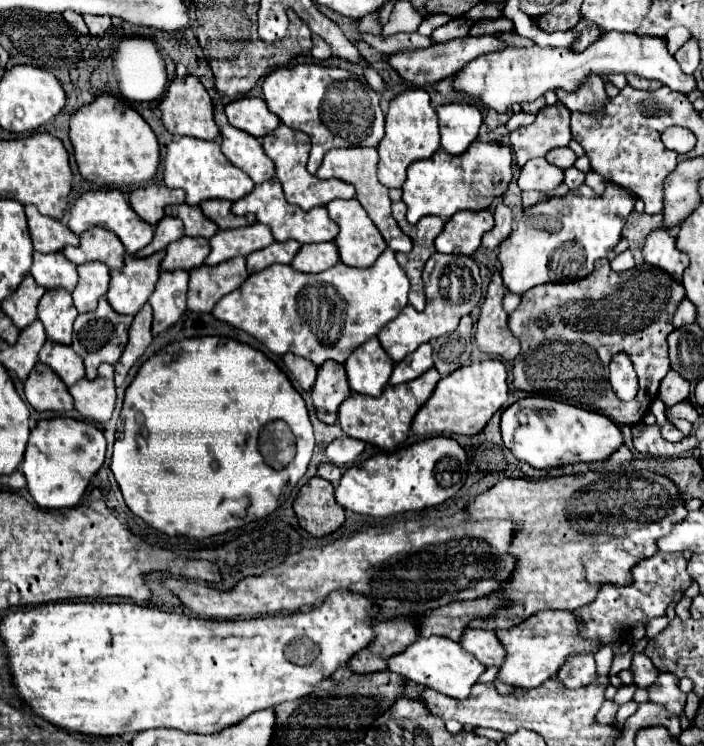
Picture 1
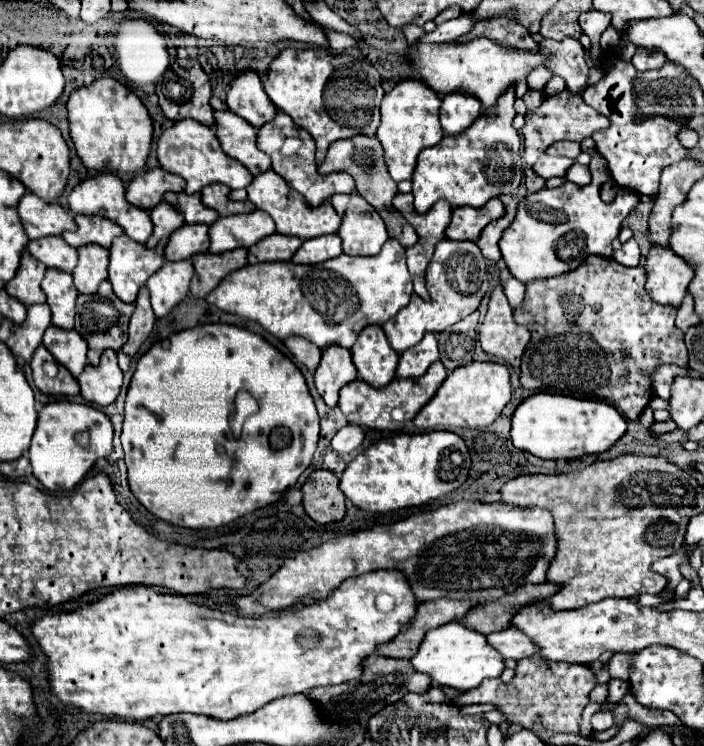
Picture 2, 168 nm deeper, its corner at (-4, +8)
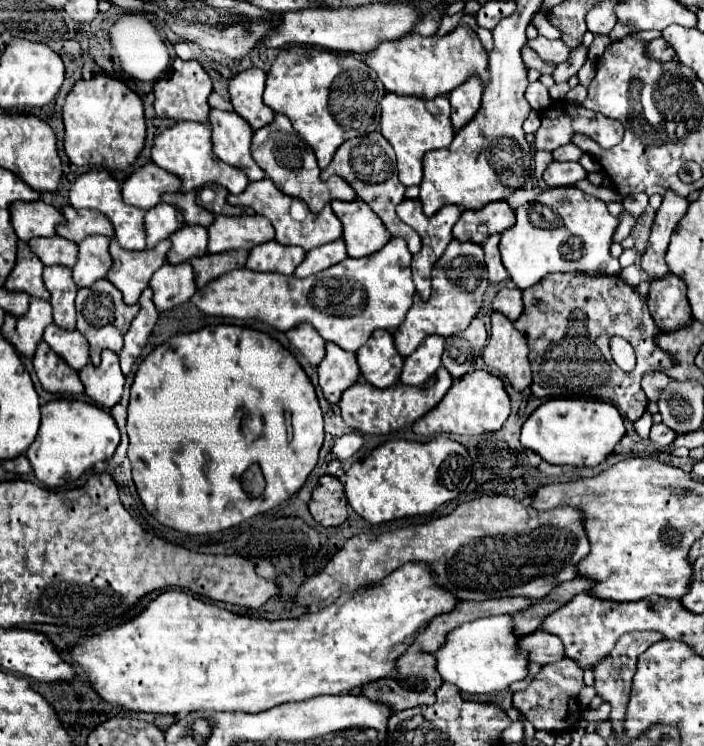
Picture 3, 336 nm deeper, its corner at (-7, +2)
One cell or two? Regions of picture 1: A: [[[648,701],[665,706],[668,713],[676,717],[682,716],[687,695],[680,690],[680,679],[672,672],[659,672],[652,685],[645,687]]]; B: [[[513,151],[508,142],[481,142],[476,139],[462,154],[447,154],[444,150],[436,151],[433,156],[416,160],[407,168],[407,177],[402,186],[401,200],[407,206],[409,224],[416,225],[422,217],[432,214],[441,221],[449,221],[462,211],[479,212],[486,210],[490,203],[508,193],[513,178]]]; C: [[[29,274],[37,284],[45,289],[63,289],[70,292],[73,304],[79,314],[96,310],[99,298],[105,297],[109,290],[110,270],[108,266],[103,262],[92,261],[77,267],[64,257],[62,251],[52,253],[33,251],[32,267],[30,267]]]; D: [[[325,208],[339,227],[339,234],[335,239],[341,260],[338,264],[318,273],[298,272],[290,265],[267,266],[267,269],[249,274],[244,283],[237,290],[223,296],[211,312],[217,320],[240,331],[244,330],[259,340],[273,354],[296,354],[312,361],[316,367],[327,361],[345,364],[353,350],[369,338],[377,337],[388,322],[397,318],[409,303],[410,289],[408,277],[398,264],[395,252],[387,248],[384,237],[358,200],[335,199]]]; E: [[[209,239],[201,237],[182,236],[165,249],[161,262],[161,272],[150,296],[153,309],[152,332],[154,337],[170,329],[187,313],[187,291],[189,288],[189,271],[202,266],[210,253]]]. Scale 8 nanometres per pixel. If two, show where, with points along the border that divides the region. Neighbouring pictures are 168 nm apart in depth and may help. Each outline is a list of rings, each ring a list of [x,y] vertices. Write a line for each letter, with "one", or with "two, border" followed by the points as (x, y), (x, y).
A: one
B: one
C: two, border (77, 267), (78, 278), (72, 292)
D: two, border (386, 246), (368, 267), (354, 267), (340, 261)
E: two, border (161, 270), (184, 269), (188, 271)

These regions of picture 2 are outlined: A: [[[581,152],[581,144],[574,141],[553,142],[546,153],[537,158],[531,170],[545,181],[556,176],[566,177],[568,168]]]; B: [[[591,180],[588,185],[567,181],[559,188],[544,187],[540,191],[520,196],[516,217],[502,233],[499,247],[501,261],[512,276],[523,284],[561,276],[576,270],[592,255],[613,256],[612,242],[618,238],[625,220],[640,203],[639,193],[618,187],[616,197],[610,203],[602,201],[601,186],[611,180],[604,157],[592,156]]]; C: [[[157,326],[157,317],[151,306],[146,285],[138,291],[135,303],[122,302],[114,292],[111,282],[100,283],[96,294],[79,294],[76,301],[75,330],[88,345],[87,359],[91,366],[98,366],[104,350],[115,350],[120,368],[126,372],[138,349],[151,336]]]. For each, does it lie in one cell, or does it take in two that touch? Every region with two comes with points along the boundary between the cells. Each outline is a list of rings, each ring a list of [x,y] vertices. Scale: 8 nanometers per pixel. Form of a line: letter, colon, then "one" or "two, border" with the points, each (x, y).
A: two, border (546, 153), (550, 155), (563, 155), (574, 159)
B: one
C: two, border (135, 303), (129, 317), (128, 337), (117, 352)

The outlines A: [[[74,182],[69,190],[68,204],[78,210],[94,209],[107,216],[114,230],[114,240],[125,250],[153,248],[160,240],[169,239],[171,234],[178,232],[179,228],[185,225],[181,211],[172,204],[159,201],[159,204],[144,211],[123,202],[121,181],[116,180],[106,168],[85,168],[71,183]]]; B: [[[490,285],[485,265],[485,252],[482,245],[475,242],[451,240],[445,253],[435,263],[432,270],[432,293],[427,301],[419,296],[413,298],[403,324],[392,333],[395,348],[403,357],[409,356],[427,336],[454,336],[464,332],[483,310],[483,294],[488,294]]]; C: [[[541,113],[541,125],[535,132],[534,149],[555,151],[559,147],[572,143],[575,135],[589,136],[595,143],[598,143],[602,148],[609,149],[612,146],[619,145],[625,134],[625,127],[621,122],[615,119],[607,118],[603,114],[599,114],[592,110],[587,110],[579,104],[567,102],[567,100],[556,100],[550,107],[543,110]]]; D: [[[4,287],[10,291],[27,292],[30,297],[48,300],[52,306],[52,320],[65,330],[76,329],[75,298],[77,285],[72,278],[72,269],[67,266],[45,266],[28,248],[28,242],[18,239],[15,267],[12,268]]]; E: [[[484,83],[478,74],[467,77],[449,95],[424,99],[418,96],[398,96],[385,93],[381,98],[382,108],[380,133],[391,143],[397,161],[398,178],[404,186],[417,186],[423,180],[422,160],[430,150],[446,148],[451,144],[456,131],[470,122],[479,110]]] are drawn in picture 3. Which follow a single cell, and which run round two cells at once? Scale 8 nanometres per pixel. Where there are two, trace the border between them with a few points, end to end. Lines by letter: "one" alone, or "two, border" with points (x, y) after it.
A: two, border (144, 211), (142, 227), (146, 246)
B: one
C: one
D: two, border (45, 266), (42, 269), (41, 276), (42, 282), (49, 293), (49, 300)
E: two, border (448, 95), (449, 117), (455, 131)

